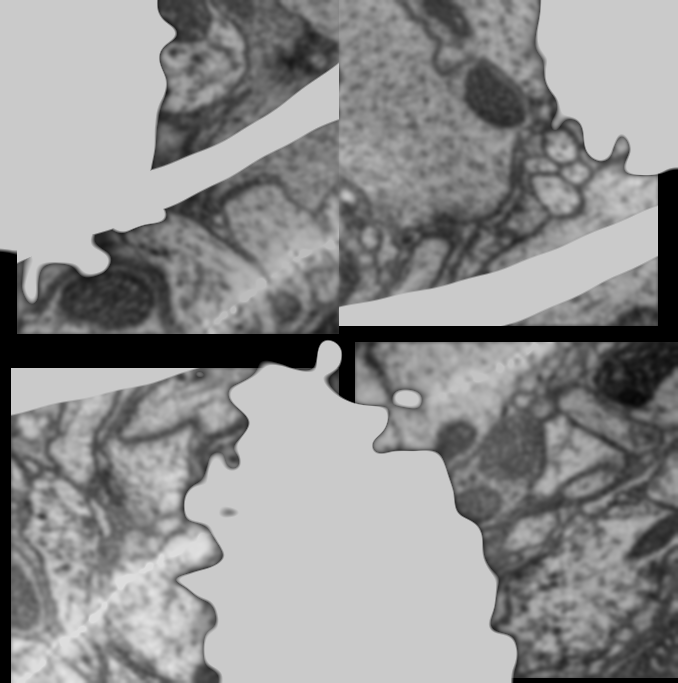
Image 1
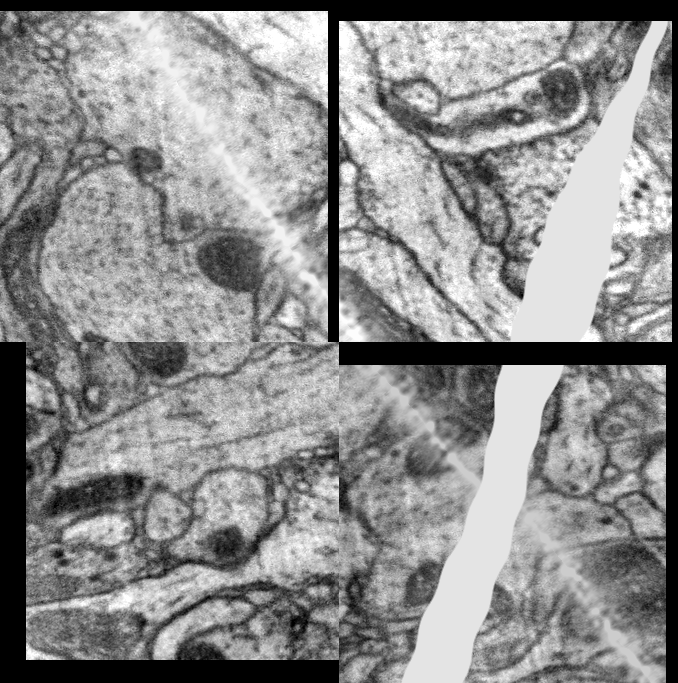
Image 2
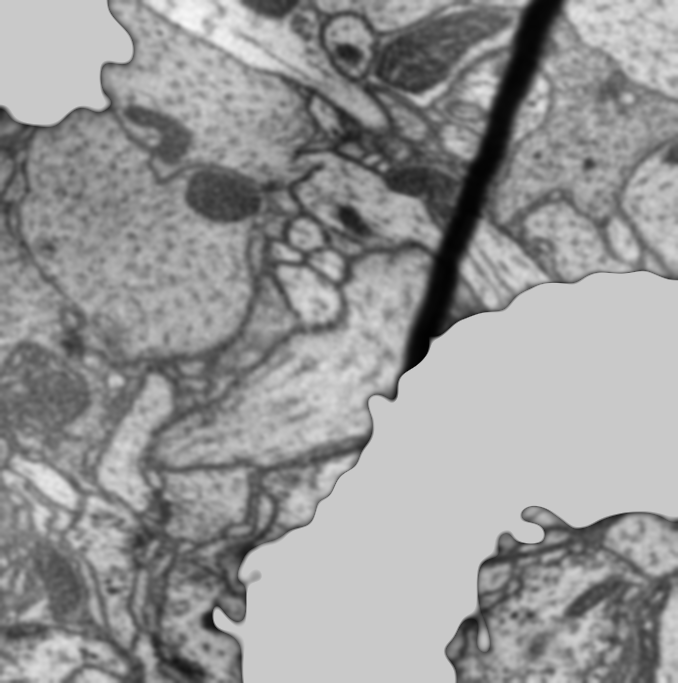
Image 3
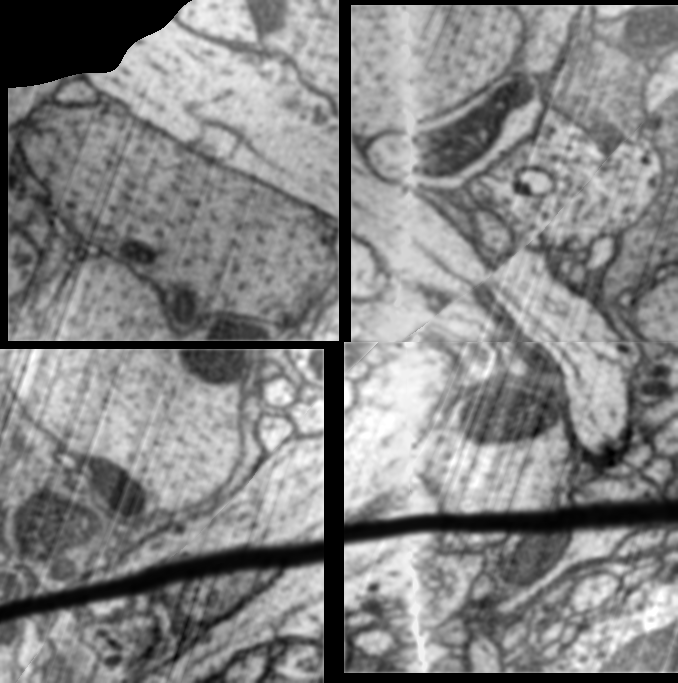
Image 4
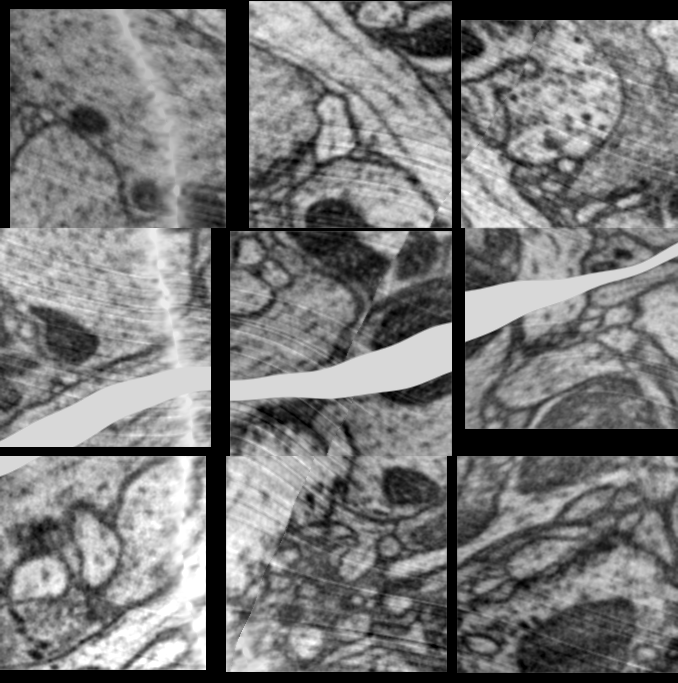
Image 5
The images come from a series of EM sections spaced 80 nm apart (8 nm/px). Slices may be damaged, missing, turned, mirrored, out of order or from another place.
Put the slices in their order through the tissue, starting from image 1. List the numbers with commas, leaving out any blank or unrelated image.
1, 3, 4, 5, 2

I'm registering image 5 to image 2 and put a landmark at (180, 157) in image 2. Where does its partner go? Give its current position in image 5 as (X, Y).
(123, 122)

